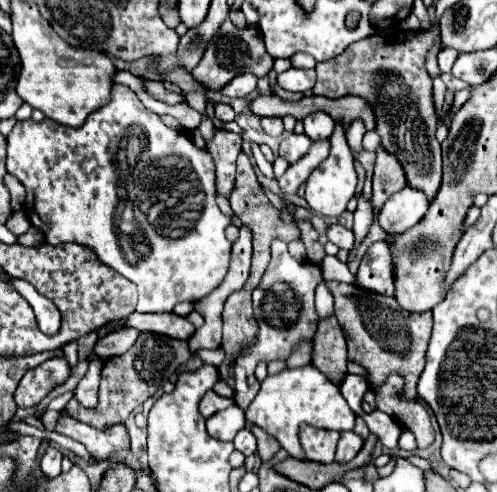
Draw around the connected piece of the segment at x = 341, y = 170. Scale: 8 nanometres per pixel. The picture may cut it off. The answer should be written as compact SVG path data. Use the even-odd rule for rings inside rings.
M336 123L336 129L330 137L330 155L310 173L308 181L306 181L306 201L310 205L310 209L314 209L316 213L336 219L346 211L348 201L354 197L356 193L356 169L354 169L354 157L350 153L350 147L346 143L344 137L344 129L340 123Z

